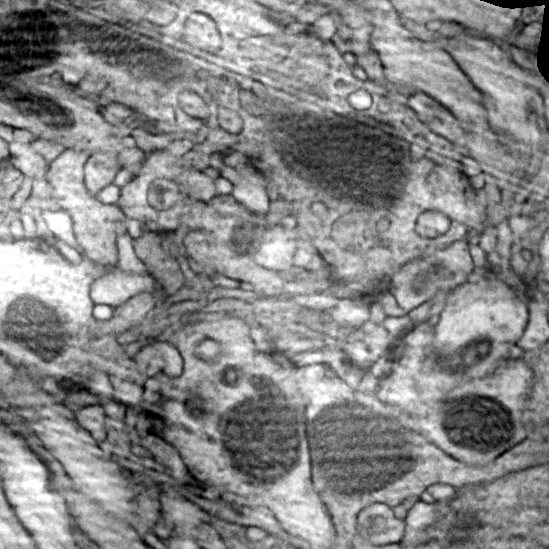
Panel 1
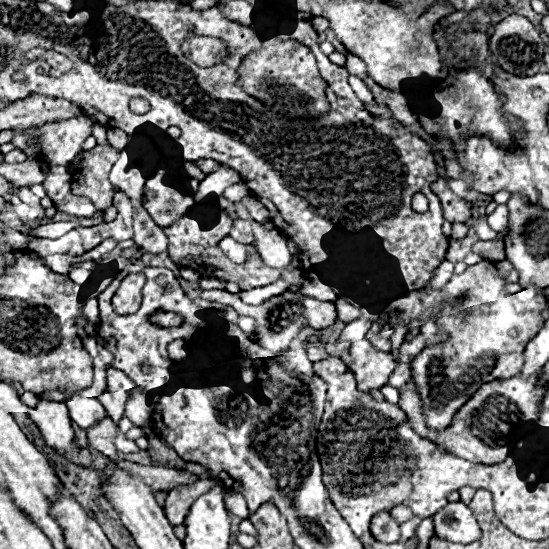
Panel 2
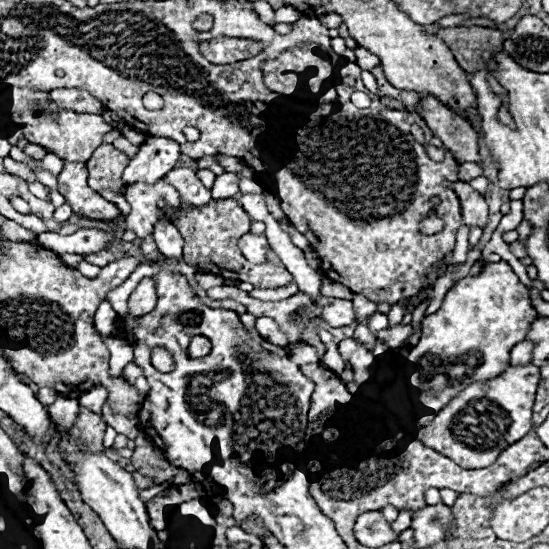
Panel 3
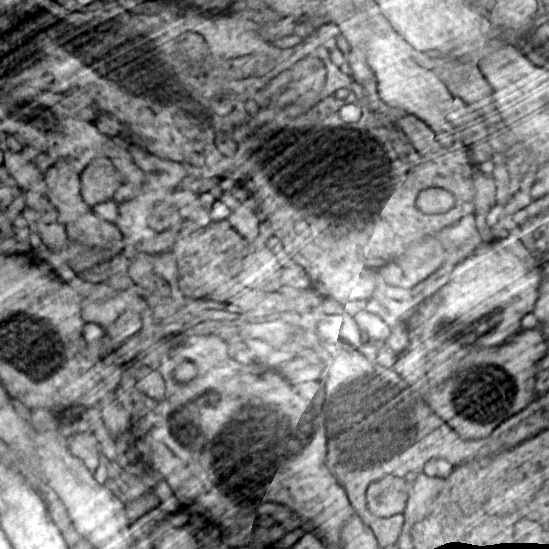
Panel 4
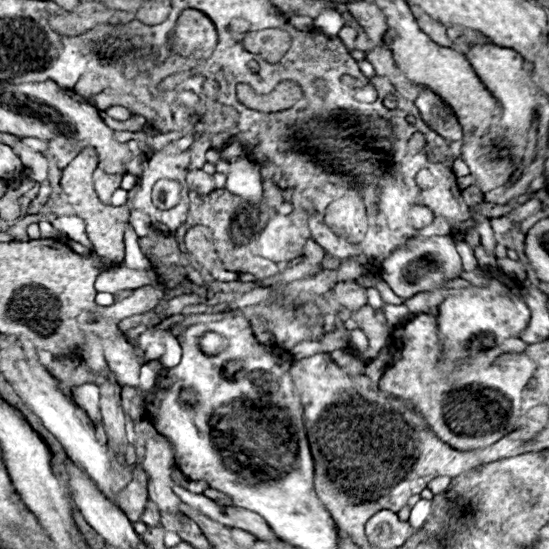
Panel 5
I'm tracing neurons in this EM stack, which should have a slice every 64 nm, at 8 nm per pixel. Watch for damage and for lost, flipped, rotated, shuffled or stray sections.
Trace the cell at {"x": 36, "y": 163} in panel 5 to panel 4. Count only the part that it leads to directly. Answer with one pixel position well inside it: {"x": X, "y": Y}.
{"x": 28, "y": 178}

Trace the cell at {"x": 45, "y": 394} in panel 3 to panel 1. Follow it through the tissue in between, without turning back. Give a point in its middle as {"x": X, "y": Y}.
{"x": 51, "y": 387}

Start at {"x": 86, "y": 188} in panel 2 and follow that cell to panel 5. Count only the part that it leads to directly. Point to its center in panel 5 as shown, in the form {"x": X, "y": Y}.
{"x": 106, "y": 185}

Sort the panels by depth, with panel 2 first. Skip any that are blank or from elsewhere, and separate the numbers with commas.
2, 3, 4, 1, 5

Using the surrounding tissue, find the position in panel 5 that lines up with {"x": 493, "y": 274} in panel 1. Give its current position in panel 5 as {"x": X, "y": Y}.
{"x": 484, "y": 272}

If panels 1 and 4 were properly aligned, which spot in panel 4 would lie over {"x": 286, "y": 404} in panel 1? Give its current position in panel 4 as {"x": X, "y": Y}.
{"x": 278, "y": 422}

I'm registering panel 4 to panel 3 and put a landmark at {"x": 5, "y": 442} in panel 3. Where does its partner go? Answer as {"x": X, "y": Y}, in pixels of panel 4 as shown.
{"x": 0, "y": 472}

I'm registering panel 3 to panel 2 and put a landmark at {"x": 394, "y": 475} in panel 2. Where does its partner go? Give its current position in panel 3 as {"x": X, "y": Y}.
{"x": 379, "y": 478}

